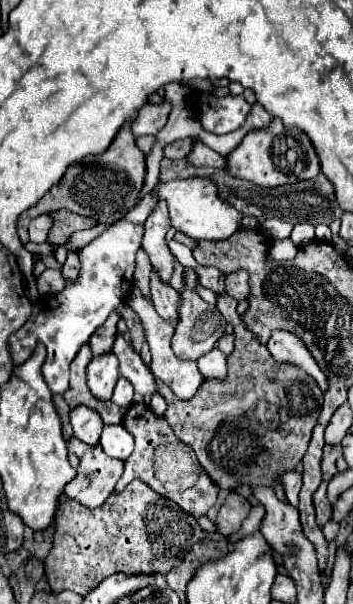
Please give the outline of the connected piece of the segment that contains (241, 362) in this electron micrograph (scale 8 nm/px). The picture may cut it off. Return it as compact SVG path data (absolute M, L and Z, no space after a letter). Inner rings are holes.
M219 294L217 308L235 326L237 336L235 350L229 354L227 380L203 382L191 400L179 400L157 380L159 392L167 400L165 420L171 424L175 436L195 450L199 464L221 490L237 490L241 484L253 488L269 486L279 498L285 498L281 474L295 470L301 462L319 418L323 392L301 368L273 360L267 346L259 344L241 322L233 296ZM257 404L263 404L259 414Z

